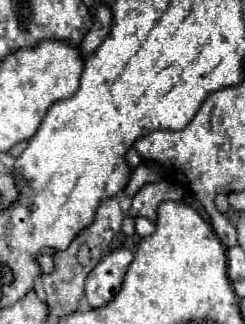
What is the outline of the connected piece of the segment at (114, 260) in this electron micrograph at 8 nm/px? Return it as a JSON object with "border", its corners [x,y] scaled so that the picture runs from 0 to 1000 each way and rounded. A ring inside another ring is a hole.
{"border":[[[522,765],[449,778],[351,858],[351,920],[376,951],[449,932],[482,901],[547,784]]]}

